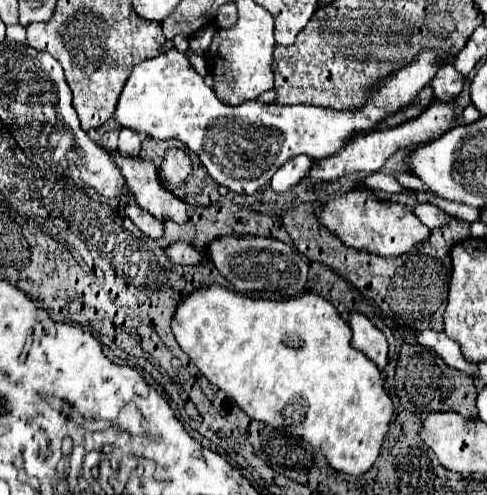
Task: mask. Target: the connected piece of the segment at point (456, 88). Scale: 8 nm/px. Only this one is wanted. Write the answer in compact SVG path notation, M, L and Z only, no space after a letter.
M447 63L445 69L441 73L437 73L435 79L431 81L433 91L435 91L435 99L449 101L451 97L459 95L463 89L463 81L465 79L455 71L455 67L451 63Z

